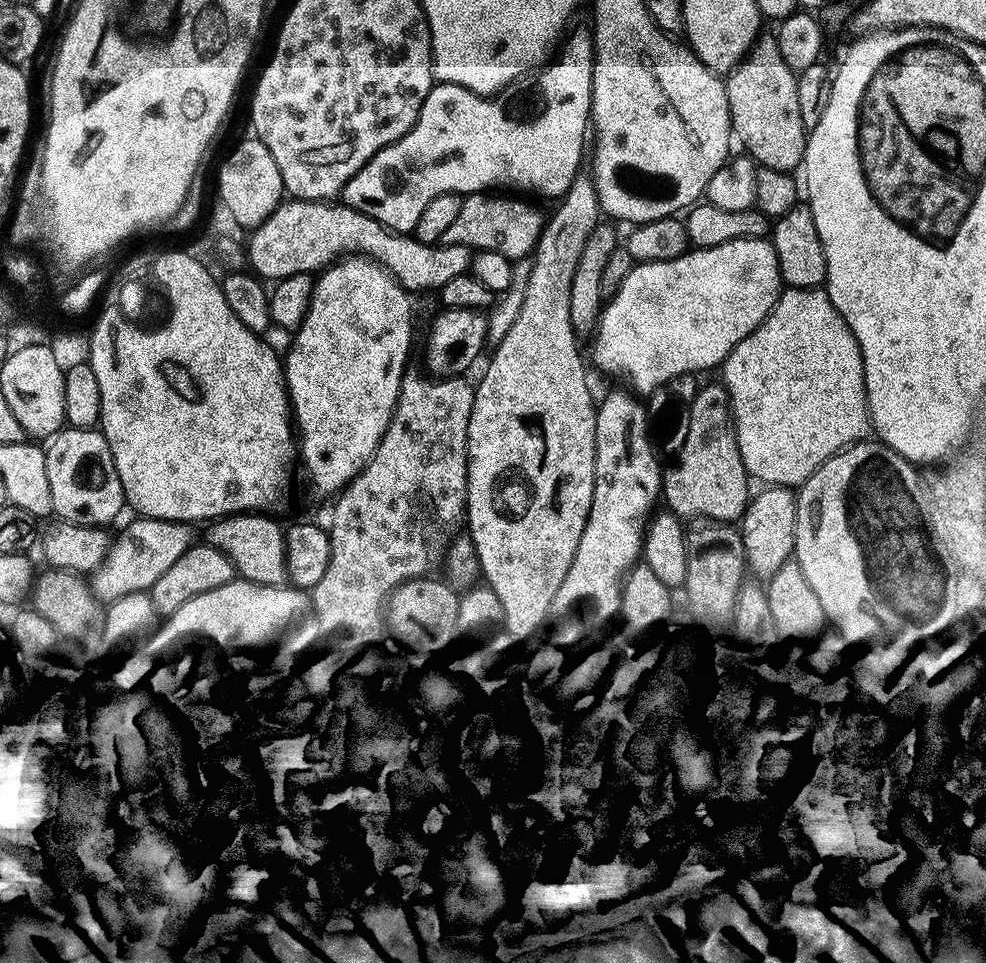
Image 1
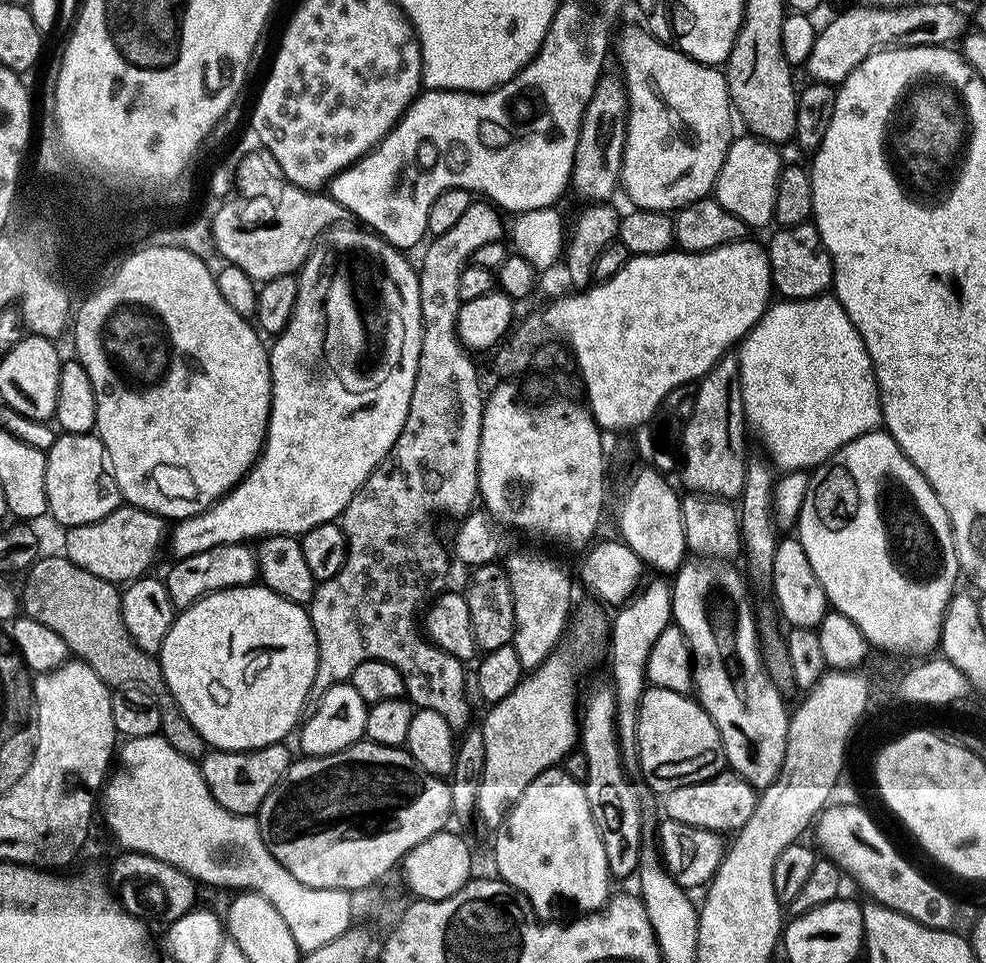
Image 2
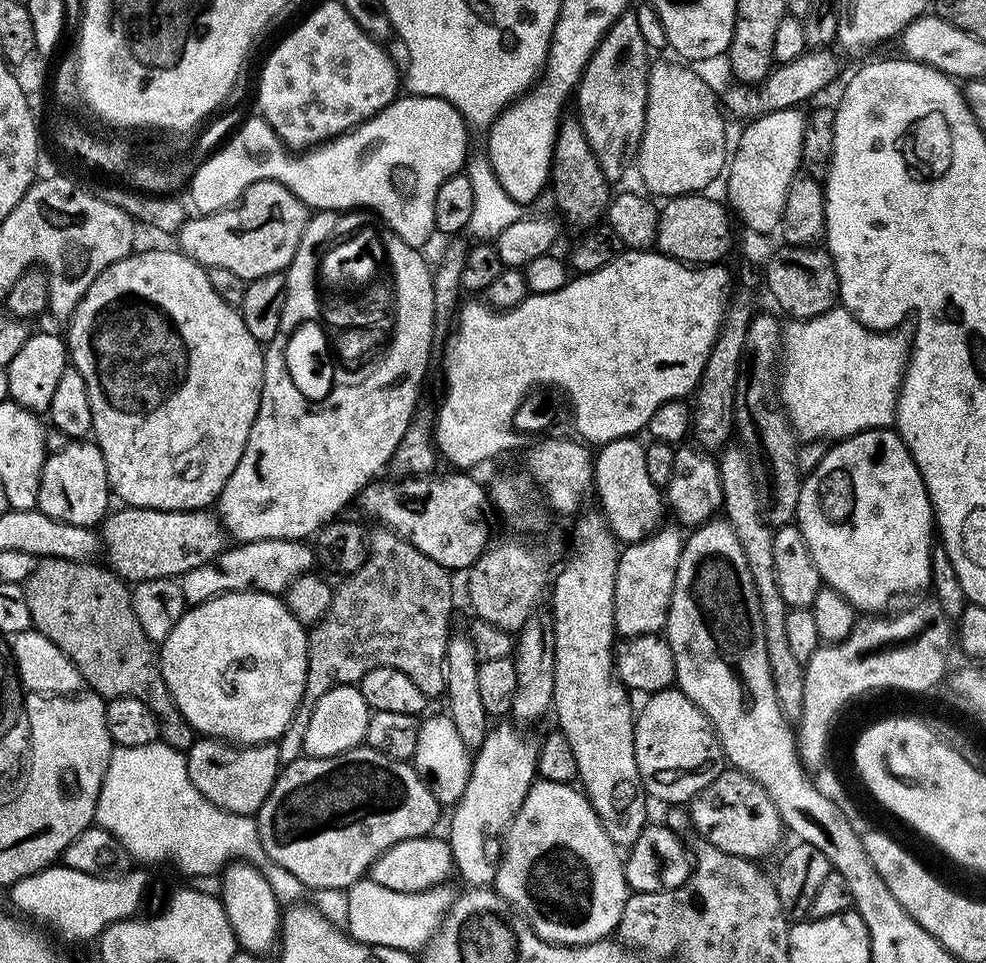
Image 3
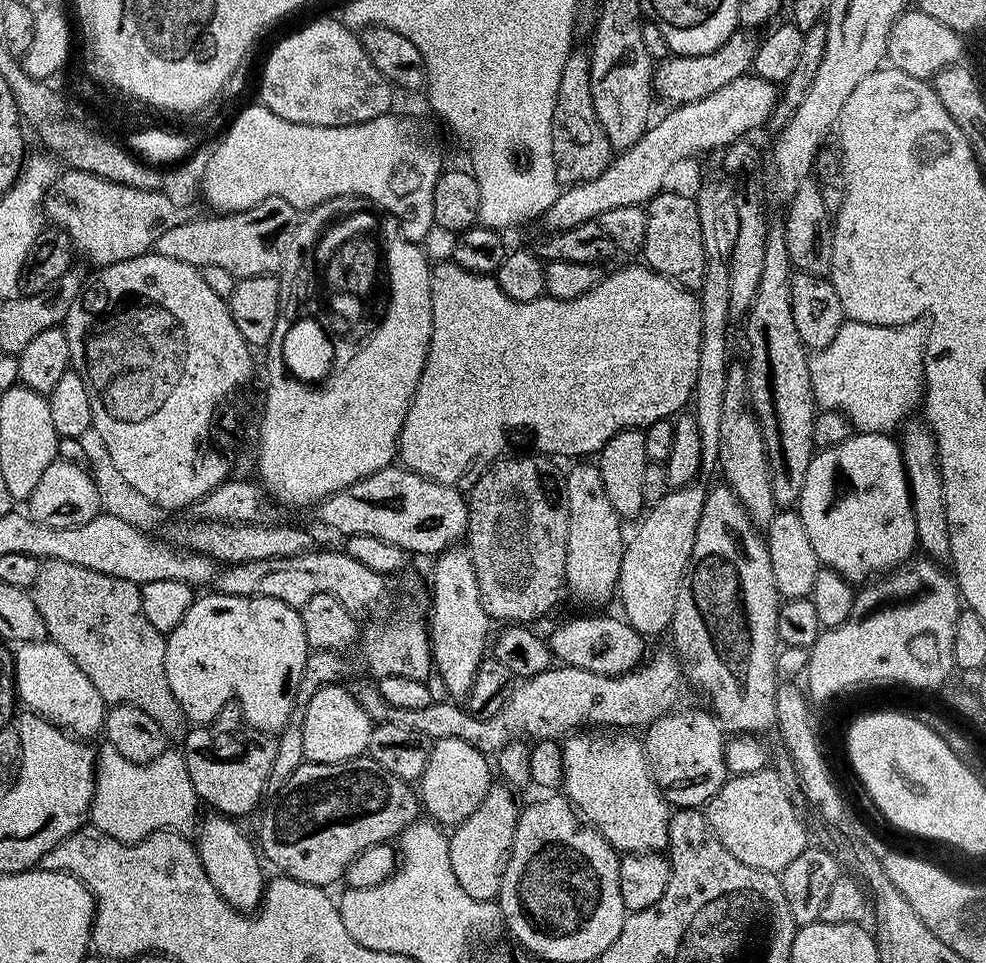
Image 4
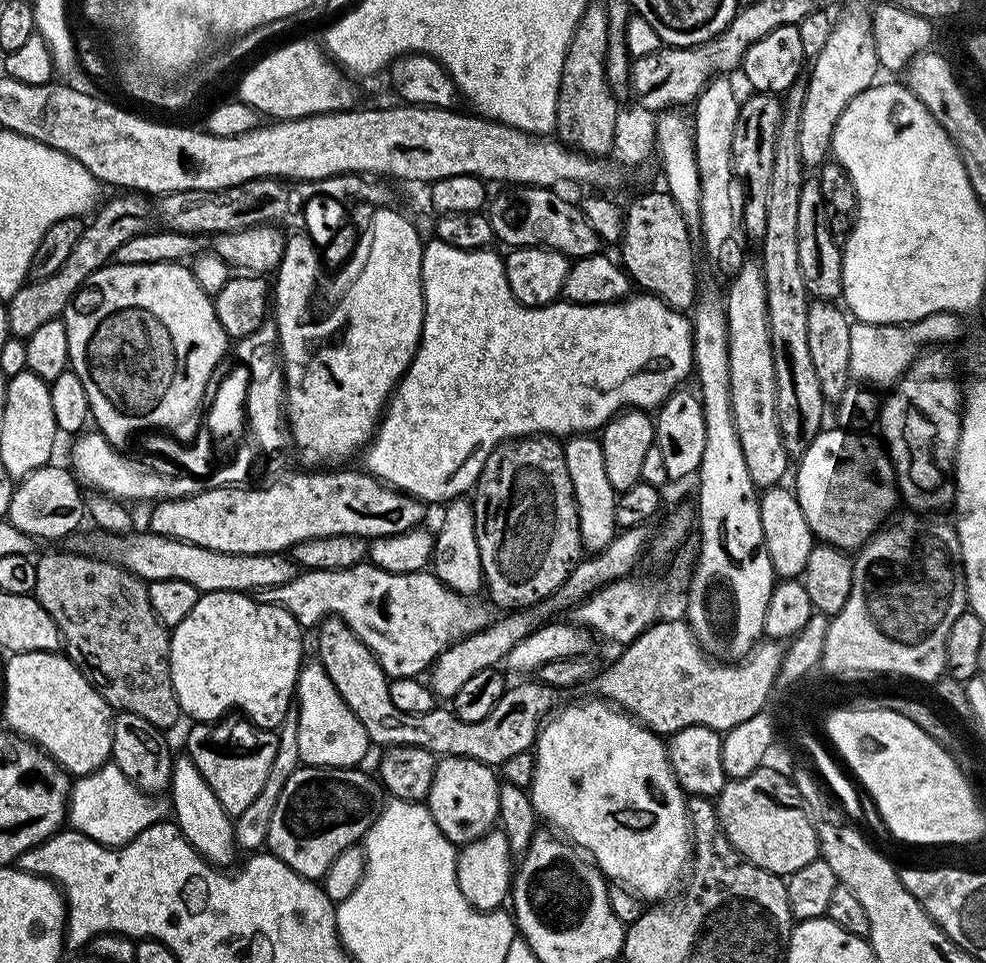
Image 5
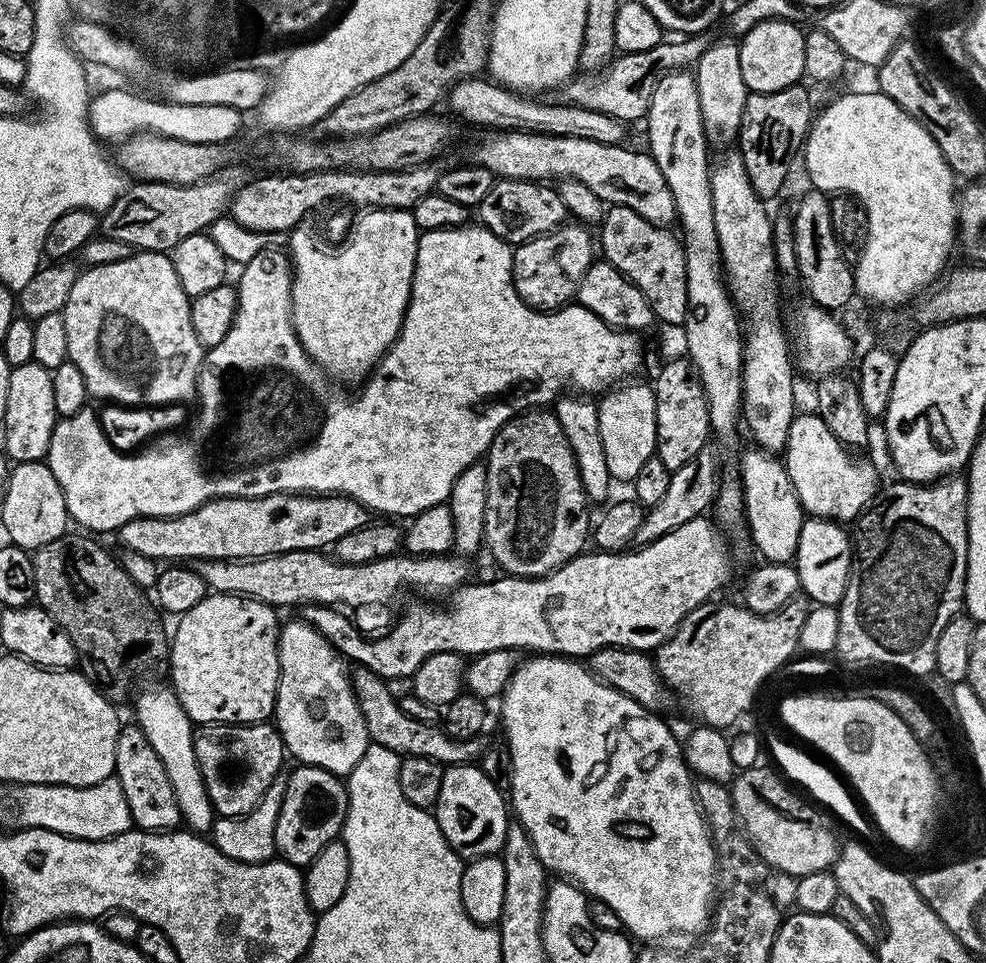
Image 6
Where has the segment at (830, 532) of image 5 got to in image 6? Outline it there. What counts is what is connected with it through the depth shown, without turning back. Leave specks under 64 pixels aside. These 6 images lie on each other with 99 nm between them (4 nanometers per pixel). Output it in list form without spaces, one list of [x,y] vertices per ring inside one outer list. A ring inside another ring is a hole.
[[[818,414],[811,415],[797,415],[790,426],[786,449],[790,482],[809,517],[855,521],[877,495],[876,468],[868,460],[855,460],[852,457],[855,455],[830,434],[830,426],[826,426]]]

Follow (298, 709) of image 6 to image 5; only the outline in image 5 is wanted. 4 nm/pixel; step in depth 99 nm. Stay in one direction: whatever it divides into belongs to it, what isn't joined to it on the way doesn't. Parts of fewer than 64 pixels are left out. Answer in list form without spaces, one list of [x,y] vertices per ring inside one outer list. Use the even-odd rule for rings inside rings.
[[[319,662],[305,663],[296,681],[295,707],[298,709],[298,750],[305,765],[314,768],[354,768],[370,749],[370,741],[362,722],[354,718],[354,710],[342,702],[342,694],[334,690],[334,682]]]

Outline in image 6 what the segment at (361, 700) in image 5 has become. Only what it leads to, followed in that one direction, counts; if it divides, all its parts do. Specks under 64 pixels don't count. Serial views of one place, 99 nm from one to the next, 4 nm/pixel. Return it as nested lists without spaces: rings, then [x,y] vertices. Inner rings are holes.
[[[356,666],[350,672],[352,689],[356,695],[358,706],[362,710],[362,718],[366,718],[368,739],[373,744],[392,750],[401,758],[417,756],[430,758],[441,766],[453,764],[470,764],[481,759],[482,745],[479,739],[456,740],[450,736],[439,723],[427,724],[410,718],[400,708],[397,697],[392,692],[384,677],[363,666]]]

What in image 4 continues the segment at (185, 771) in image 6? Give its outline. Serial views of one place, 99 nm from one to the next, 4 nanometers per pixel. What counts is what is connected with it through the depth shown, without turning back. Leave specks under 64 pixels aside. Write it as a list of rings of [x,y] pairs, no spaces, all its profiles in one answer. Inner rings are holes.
[[[212,814],[212,817],[200,828],[200,837],[195,837],[196,852],[206,870],[206,878],[214,882],[214,890],[232,908],[245,914],[259,909],[266,887],[265,865],[257,845],[248,841],[248,836],[239,828],[235,819],[223,814]]]

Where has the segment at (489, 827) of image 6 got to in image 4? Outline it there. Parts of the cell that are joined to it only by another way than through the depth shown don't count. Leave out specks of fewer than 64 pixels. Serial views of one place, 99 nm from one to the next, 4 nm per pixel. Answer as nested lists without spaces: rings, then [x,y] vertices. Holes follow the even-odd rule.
[[[451,736],[435,741],[428,749],[426,770],[418,781],[418,796],[422,801],[423,811],[425,808],[430,814],[428,816],[440,826],[455,826],[470,818],[470,814],[474,814],[486,798],[493,783],[492,776],[488,773],[488,760],[485,753],[470,746],[470,742],[465,740]]]

